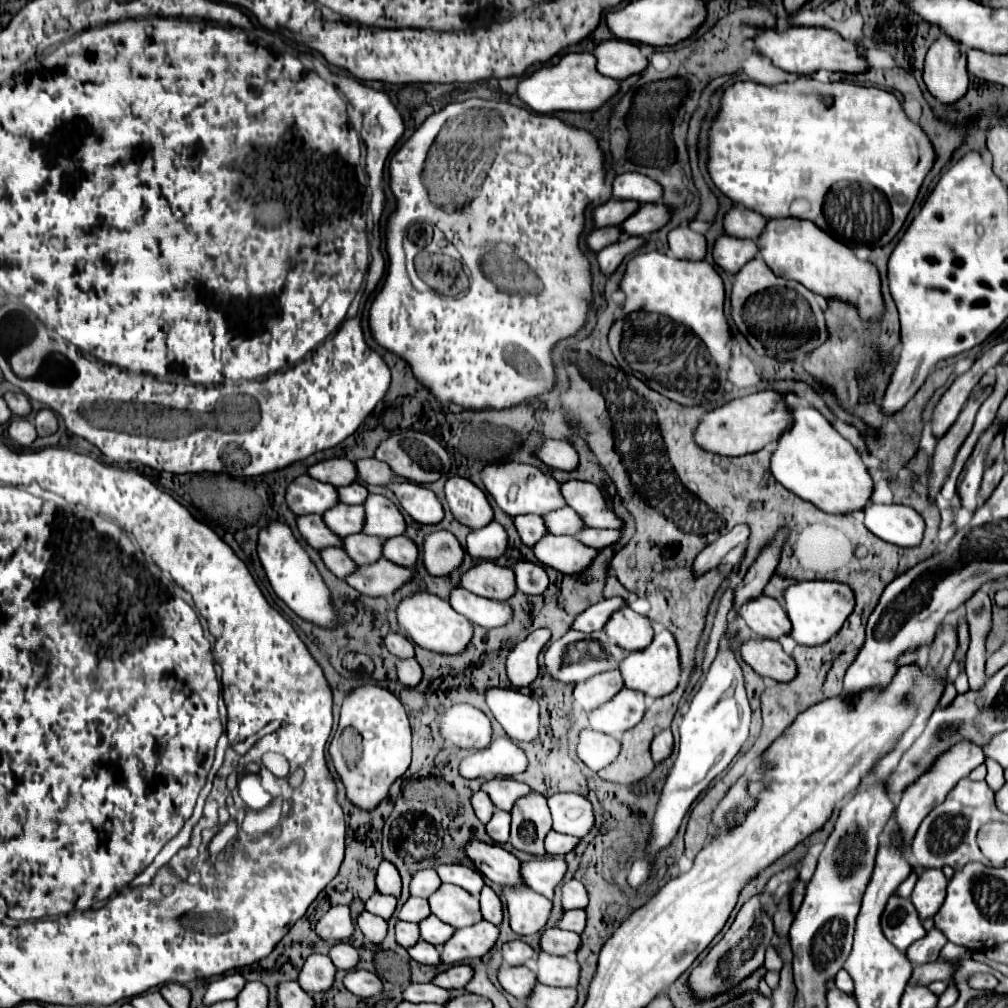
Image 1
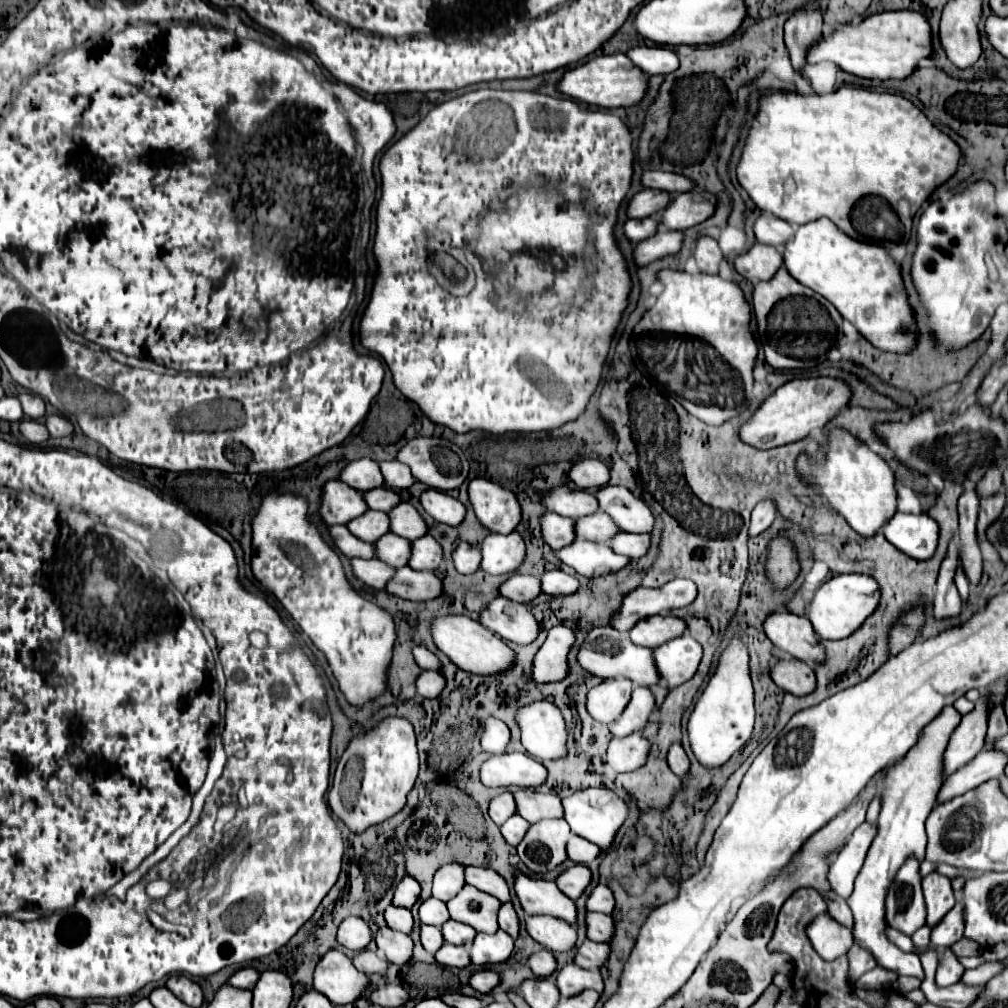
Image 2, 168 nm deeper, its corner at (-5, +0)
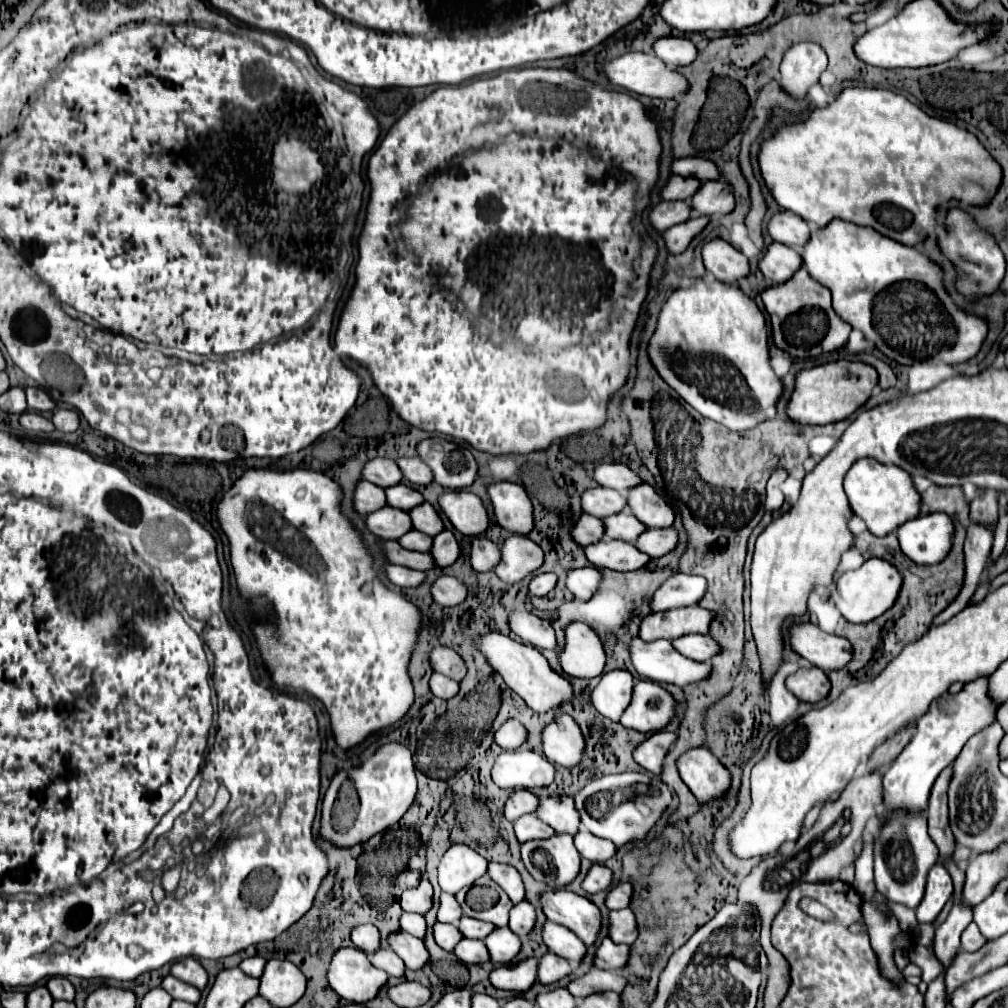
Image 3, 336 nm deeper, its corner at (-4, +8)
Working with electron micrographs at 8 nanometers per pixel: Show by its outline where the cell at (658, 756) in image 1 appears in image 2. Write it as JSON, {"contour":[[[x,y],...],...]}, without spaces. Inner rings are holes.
{"contour":[[[679,743],[671,745],[669,755],[667,755],[667,761],[669,761],[671,771],[673,771],[679,779],[687,779],[687,777],[689,777],[689,767],[691,767],[691,763],[689,763],[689,757],[685,755],[685,751],[683,751],[683,747],[681,747]]]}

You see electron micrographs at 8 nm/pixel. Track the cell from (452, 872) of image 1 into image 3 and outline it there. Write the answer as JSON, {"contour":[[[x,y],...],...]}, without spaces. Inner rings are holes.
{"contour":[[[488,863],[488,875],[494,883],[498,883],[506,891],[506,895],[510,895],[512,903],[520,903],[524,899],[524,885],[520,873],[512,865]]]}

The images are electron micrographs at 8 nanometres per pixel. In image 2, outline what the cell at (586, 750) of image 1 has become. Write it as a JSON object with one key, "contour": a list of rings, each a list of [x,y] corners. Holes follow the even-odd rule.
{"contour":[[[633,733],[623,739],[613,739],[605,753],[605,763],[613,767],[617,773],[635,771],[637,767],[645,765],[649,747],[651,743],[639,733]]]}

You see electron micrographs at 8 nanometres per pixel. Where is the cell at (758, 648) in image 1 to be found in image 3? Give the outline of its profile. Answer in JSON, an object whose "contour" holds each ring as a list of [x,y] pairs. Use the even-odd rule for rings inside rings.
{"contour":[[[800,667],[796,673],[792,673],[786,679],[786,687],[800,701],[810,701],[810,703],[816,703],[816,701],[824,699],[830,691],[828,677],[818,667]]]}

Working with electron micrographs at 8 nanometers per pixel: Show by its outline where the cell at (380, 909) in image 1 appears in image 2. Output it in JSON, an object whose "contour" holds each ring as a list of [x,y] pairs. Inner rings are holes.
{"contour":[[[391,905],[387,911],[385,911],[385,921],[391,929],[395,931],[401,931],[405,935],[411,935],[413,931],[413,915],[409,909],[401,909],[401,907],[395,907]]]}

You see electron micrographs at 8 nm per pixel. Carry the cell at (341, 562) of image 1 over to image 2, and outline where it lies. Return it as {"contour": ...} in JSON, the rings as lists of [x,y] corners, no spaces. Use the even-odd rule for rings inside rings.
{"contour":[[[351,559],[351,565],[353,565],[355,575],[373,589],[387,587],[387,583],[395,571],[387,563],[381,563],[379,559],[369,559],[369,561],[367,559]]]}

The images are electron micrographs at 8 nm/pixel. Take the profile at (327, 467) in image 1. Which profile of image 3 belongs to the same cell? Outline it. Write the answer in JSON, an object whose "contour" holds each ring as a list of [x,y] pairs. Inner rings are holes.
{"contour":[[[370,459],[362,469],[362,479],[378,485],[378,487],[392,487],[402,481],[400,469],[396,469],[396,463],[392,459]]]}

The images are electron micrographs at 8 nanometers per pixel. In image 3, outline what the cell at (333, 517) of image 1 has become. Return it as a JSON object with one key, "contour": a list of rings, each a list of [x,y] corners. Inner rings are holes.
{"contour":[[[388,505],[364,515],[364,523],[376,537],[382,539],[398,539],[400,535],[412,529],[408,513]]]}

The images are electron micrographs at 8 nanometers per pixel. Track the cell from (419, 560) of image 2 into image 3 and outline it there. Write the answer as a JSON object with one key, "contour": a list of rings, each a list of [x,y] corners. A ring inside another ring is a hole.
{"contour":[[[444,529],[442,533],[432,537],[432,547],[428,553],[430,553],[436,567],[448,567],[458,559],[460,547],[458,547],[454,535]]]}

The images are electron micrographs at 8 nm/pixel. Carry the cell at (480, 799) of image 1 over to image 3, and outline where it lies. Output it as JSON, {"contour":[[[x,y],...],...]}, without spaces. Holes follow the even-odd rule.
{"contour":[[[516,789],[510,793],[510,797],[504,803],[504,817],[508,821],[516,821],[520,815],[534,813],[538,803],[538,797],[530,793],[528,789]]]}

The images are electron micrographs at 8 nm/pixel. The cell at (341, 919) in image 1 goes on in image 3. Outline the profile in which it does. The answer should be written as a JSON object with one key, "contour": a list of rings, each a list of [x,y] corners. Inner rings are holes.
{"contour":[[[364,923],[364,925],[356,925],[352,929],[352,943],[354,947],[358,947],[364,953],[372,953],[378,949],[380,945],[380,933],[372,923]]]}

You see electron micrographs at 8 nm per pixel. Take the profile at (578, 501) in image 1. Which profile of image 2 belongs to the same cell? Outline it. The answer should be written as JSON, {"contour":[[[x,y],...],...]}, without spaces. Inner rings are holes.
{"contour":[[[607,485],[597,493],[599,507],[627,533],[651,533],[655,517],[651,509],[625,487]]]}

